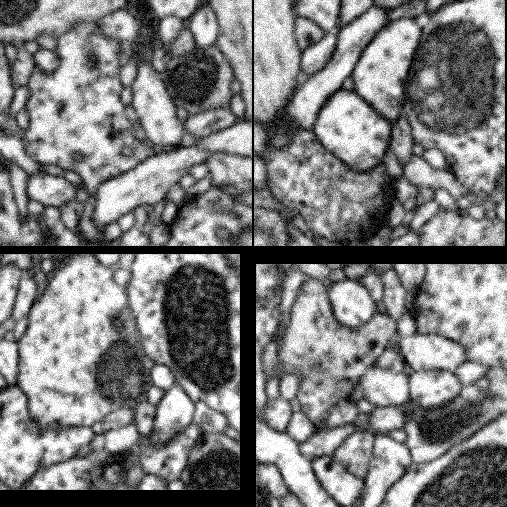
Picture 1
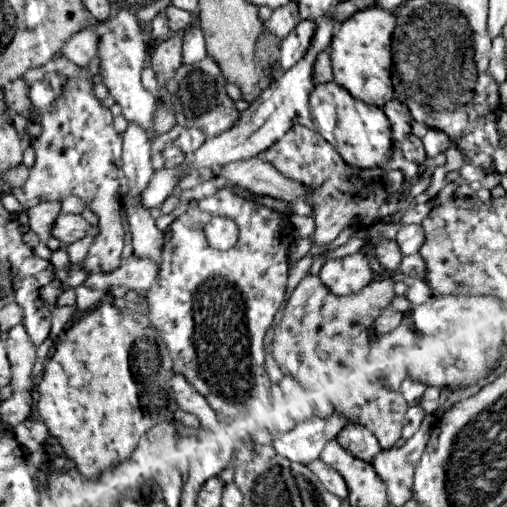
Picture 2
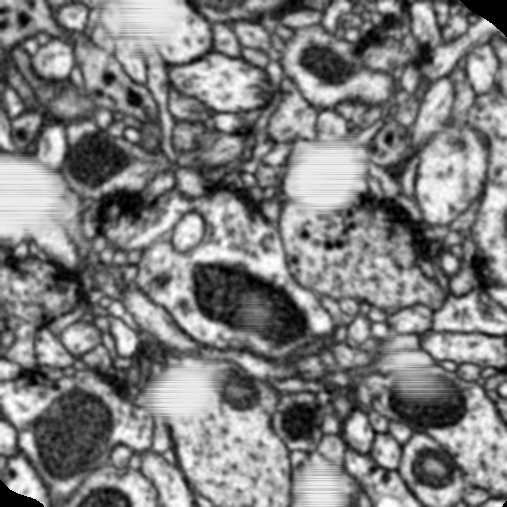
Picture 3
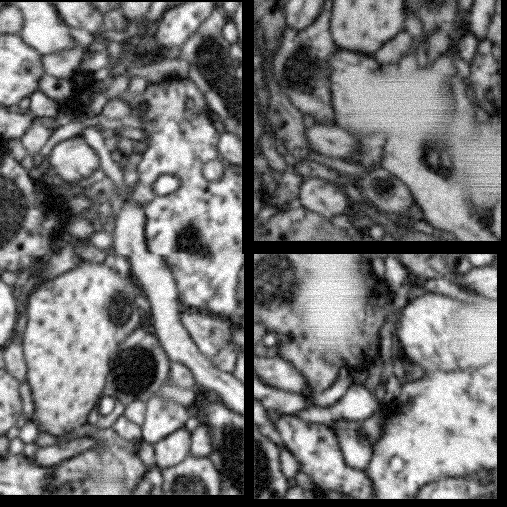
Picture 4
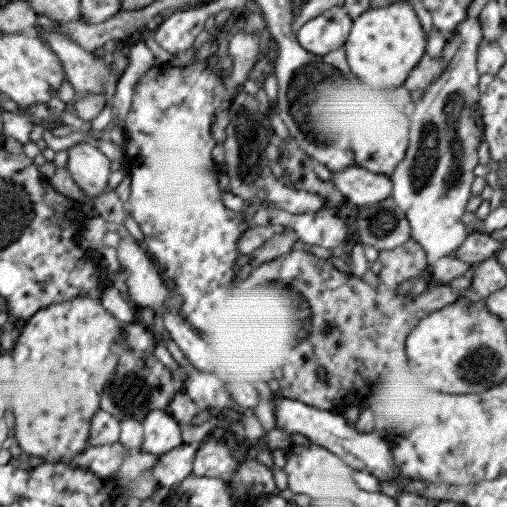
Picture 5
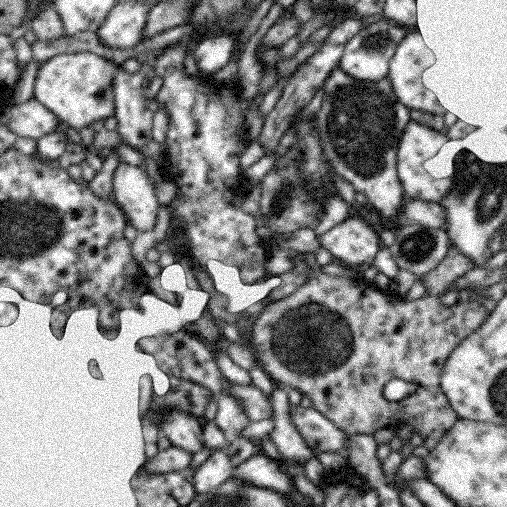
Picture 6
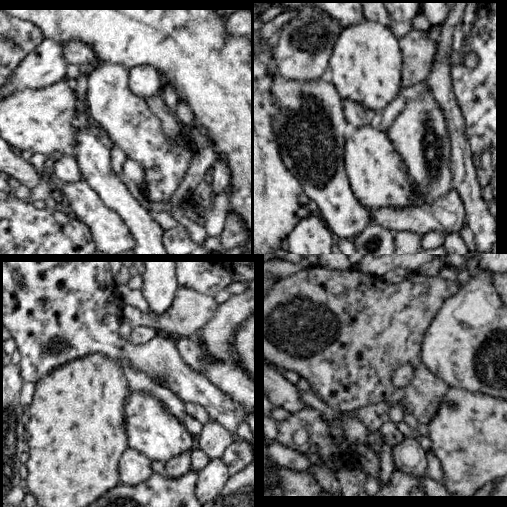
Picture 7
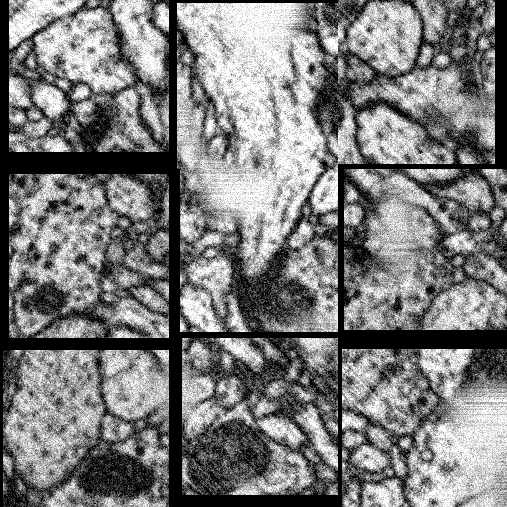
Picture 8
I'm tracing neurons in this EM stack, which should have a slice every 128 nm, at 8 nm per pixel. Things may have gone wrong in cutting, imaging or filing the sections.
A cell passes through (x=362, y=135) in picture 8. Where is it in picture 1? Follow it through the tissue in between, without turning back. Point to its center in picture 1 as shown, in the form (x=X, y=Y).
(x=350, y=129)

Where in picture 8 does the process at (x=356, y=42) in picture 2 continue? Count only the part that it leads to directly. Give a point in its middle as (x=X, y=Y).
(x=389, y=34)

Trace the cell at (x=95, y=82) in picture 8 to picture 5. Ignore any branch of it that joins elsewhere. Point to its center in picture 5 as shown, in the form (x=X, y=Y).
(x=23, y=67)

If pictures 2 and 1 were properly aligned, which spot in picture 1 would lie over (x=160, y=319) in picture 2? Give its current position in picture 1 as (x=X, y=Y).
(x=138, y=294)

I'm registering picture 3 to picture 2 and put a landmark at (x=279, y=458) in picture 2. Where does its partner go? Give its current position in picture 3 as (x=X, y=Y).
(x=379, y=372)

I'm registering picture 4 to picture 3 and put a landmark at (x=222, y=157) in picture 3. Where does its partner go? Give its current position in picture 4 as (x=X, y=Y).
(x=282, y=133)

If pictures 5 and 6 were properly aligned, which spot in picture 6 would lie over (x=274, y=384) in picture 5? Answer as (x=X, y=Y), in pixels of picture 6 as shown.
(x=308, y=403)

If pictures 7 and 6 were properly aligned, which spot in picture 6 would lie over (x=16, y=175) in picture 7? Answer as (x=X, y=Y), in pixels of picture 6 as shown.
(x=64, y=148)

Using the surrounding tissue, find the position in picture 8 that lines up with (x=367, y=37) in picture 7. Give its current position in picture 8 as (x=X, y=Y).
(x=385, y=6)

